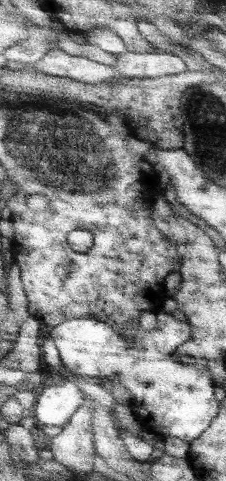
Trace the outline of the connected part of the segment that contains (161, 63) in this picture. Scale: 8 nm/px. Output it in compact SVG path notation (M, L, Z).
M127 50L116 57L112 67L122 77L131 79L157 79L187 71L181 57L163 51L137 53Z

